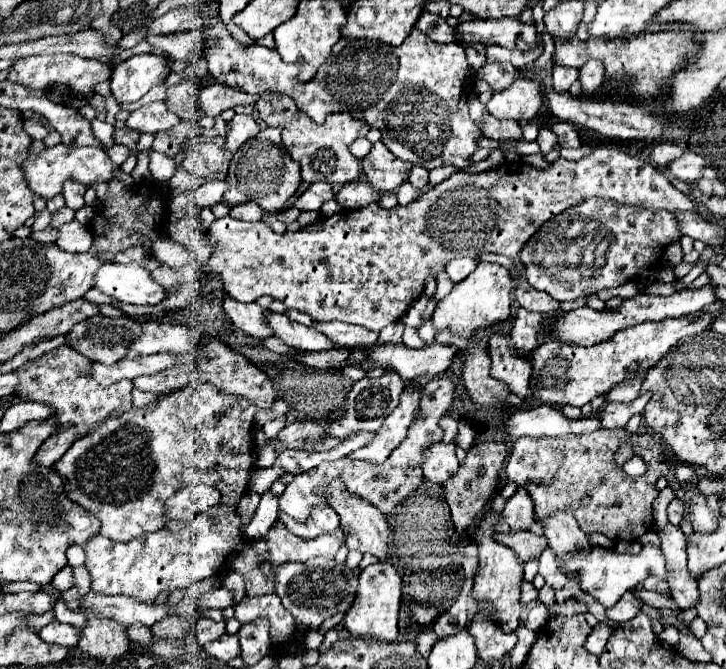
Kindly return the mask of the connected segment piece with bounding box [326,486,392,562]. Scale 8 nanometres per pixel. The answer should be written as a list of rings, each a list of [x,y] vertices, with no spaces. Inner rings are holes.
[[[330,486],[330,490],[326,490],[326,494],[330,494],[330,506],[336,510],[336,514],[340,516],[342,522],[342,532],[346,534],[346,544],[350,550],[360,550],[362,554],[374,554],[378,556],[378,560],[388,560],[390,558],[390,546],[392,546],[392,528],[386,522],[386,516],[382,516],[378,510],[374,510],[374,506],[370,506],[368,502],[362,502],[360,498],[354,498],[350,494],[344,494],[346,490],[342,490],[342,486]]]

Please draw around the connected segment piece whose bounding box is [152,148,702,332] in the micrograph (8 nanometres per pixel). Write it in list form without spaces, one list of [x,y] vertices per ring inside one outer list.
[[[596,148],[590,156],[582,160],[558,158],[550,162],[548,168],[534,168],[524,162],[506,162],[498,168],[478,174],[454,172],[450,178],[430,188],[408,206],[396,206],[386,210],[378,204],[368,204],[360,210],[342,210],[330,218],[318,218],[318,222],[296,232],[286,230],[284,234],[276,234],[264,220],[242,222],[232,216],[224,216],[220,220],[214,220],[204,234],[204,240],[208,244],[214,244],[214,252],[208,258],[208,262],[200,268],[200,272],[195,272],[190,266],[160,266],[152,272],[152,278],[168,293],[164,311],[188,308],[198,300],[200,282],[195,282],[193,275],[200,279],[202,274],[218,274],[224,282],[224,292],[236,300],[254,302],[256,298],[270,294],[276,300],[284,302],[288,308],[296,308],[308,314],[312,320],[342,320],[380,332],[384,326],[398,322],[406,314],[406,310],[424,292],[426,278],[438,276],[452,258],[470,256],[476,260],[484,252],[516,258],[528,242],[528,238],[546,220],[592,196],[608,198],[622,206],[636,206],[646,210],[686,210],[702,214],[700,204],[676,190],[668,176],[652,164],[628,156],[618,148]]]

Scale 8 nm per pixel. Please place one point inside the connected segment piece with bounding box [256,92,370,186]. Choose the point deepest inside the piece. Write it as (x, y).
(323, 150)

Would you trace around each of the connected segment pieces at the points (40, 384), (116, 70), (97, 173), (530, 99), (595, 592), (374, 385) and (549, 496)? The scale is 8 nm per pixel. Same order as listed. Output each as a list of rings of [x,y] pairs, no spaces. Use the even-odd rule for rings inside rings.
[[[60,346],[42,356],[42,362],[26,362],[18,368],[18,376],[22,378],[22,390],[18,396],[24,400],[38,400],[46,402],[54,408],[60,428],[64,430],[68,424],[78,426],[78,436],[86,436],[96,424],[100,424],[112,412],[126,412],[132,408],[132,382],[122,380],[112,386],[100,386],[94,378],[86,376],[82,370],[88,370],[88,360],[72,350],[70,346]]]
[[[154,54],[132,56],[112,68],[110,90],[118,104],[138,102],[152,86],[162,84],[170,74],[166,60]]]
[[[58,144],[58,146],[52,146],[52,148],[44,148],[42,152],[38,152],[38,156],[34,160],[26,158],[22,162],[22,172],[26,176],[30,190],[34,194],[38,194],[40,198],[50,200],[50,198],[54,198],[62,192],[62,184],[66,180],[76,180],[84,186],[90,186],[90,184],[96,184],[96,182],[110,182],[112,178],[116,178],[114,174],[118,172],[118,166],[110,162],[106,150],[102,150],[102,148],[94,148],[94,146],[78,148],[78,146]]]
[[[518,78],[506,90],[494,92],[486,108],[498,120],[528,122],[536,116],[542,104],[542,94],[538,88],[540,84],[536,80]]]
[[[648,544],[642,548],[640,554],[618,554],[610,548],[594,546],[588,554],[578,554],[578,556],[566,556],[566,568],[572,572],[578,572],[580,588],[588,594],[592,594],[602,606],[614,606],[620,596],[628,590],[632,590],[638,582],[644,582],[648,574],[656,574],[658,578],[666,578],[664,570],[664,556],[658,550],[658,546]]]
[[[392,370],[386,372],[386,376],[382,376],[382,378],[368,378],[368,376],[364,376],[362,380],[358,380],[352,386],[352,390],[350,390],[350,394],[346,398],[344,414],[338,420],[334,420],[323,435],[327,439],[338,436],[340,440],[346,440],[350,436],[356,436],[358,432],[366,432],[366,430],[376,432],[376,430],[380,430],[384,418],[398,406],[398,398],[400,398],[400,392],[404,390],[404,386],[406,386],[406,382],[398,374],[394,374]]]
[[[600,428],[592,434],[580,436],[518,438],[508,458],[506,476],[530,492],[538,520],[550,518],[556,512],[568,512],[578,520],[586,534],[600,532],[612,540],[634,542],[654,526],[652,502],[658,496],[658,470],[668,470],[668,466],[664,464],[660,444],[650,436],[634,434],[630,438],[624,430]],[[624,440],[630,440],[634,444],[634,452],[646,460],[648,472],[644,476],[632,478],[612,464],[612,454]]]

